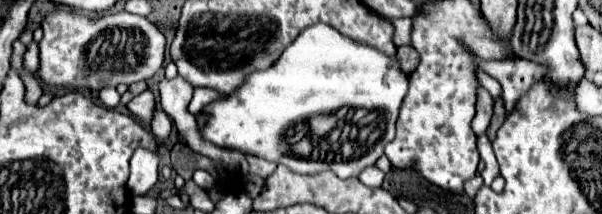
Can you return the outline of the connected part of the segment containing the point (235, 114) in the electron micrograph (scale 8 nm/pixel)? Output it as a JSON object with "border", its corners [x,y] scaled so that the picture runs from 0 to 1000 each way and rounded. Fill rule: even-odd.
{"border":[[[523,112],[507,131],[447,318],[424,327],[384,439],[370,439],[370,458],[344,486],[334,514],[334,533],[344,533],[334,589],[334,636],[364,692],[397,701],[404,720],[470,766],[493,813],[530,813],[537,794],[550,794],[563,832],[583,832],[596,822],[610,776],[620,776],[636,729],[636,692],[656,636],[656,561],[673,439],[676,439],[676,346],[666,327],[659,271],[646,271],[610,206],[590,196],[543,112]],[[563,495],[573,495],[576,514],[570,579],[573,626],[566,626],[570,598],[566,579],[560,579],[563,617],[560,692],[550,654],[523,673],[523,710],[510,729],[493,710],[493,692],[483,692],[483,673],[473,645],[473,617],[483,589],[527,533],[556,533]]]}

